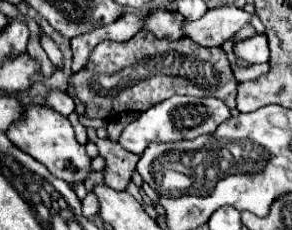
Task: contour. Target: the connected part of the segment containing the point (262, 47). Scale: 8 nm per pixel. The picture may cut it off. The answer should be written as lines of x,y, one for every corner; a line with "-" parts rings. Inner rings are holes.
255,34
253,38
247,38
239,42
235,48
235,58
245,60
249,64
259,64
269,60
269,46
267,46
267,36
265,34

